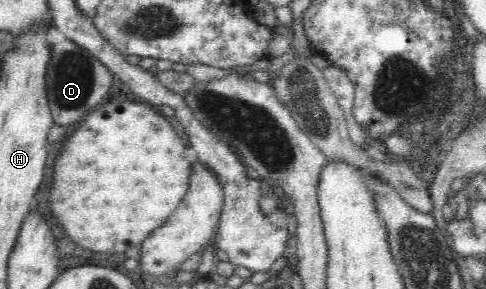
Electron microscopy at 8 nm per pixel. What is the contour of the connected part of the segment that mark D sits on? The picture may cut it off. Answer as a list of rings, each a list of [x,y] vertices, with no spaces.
[[[62,41],[52,47],[52,59],[46,67],[46,98],[56,125],[72,125],[74,121],[83,119],[88,111],[94,110],[103,103],[115,76],[108,71],[102,62],[90,52],[78,51],[78,44]]]

